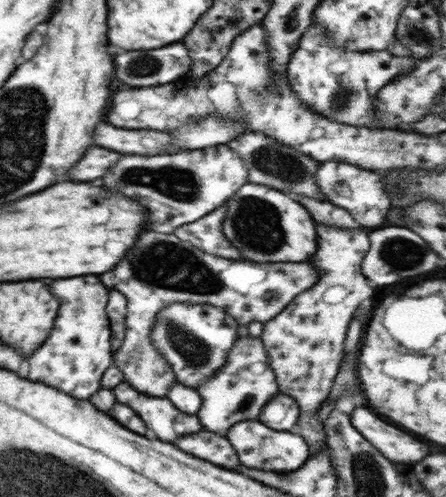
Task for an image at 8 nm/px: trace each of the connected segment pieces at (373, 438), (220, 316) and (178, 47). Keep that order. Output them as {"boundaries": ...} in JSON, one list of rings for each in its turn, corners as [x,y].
{"boundaries":[[[[356,408],[352,411],[352,426],[392,462],[420,462],[430,452],[426,444],[382,422],[368,408]]],[[[174,302],[160,310],[150,337],[155,348],[172,365],[177,382],[196,388],[212,378],[226,364],[228,354],[239,338],[238,325],[238,321],[225,309]]],[[[170,44],[160,50],[134,50],[114,58],[116,78],[128,86],[158,86],[184,78],[192,57],[184,44]]]]}

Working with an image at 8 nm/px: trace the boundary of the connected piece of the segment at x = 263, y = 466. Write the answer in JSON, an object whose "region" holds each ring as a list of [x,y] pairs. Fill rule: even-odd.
{"region":[[[238,422],[228,432],[228,440],[238,452],[240,462],[252,470],[289,473],[298,470],[310,458],[310,449],[304,438],[290,432],[276,432],[260,422]]]}

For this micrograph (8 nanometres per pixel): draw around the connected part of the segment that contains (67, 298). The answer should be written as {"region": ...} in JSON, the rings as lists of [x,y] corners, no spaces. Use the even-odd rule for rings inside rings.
{"region":[[[96,276],[62,278],[52,284],[52,294],[60,300],[60,308],[46,341],[26,357],[29,362],[28,380],[57,388],[80,400],[89,400],[102,387],[102,375],[113,365],[114,352],[110,320],[107,314],[102,318],[106,288],[102,286],[102,296],[96,296],[92,294],[92,286],[96,284],[100,284]]]}

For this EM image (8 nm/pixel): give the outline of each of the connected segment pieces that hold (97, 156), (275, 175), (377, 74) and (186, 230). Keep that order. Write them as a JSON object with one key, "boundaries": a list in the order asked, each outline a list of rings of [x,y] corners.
{"boundaries":[[[[90,148],[84,154],[84,158],[68,172],[68,178],[76,182],[90,182],[90,180],[102,178],[118,160],[120,160],[120,154],[114,150]]],[[[244,132],[228,141],[228,148],[233,150],[247,168],[247,182],[263,184],[283,193],[294,192],[300,195],[327,200],[324,194],[320,194],[320,188],[316,184],[316,171],[319,163],[304,156],[298,150],[288,144],[280,144],[274,138],[268,138],[260,132]]],[[[310,23],[304,31],[298,48],[292,54],[286,72],[288,85],[296,91],[300,101],[322,113],[332,121],[344,122],[352,126],[376,126],[376,116],[372,112],[372,100],[376,93],[394,77],[408,73],[414,67],[414,58],[400,57],[381,51],[353,51],[342,49],[324,37],[324,27]]],[[[228,202],[218,206],[218,209],[208,214],[206,218],[200,218],[200,220],[196,220],[192,224],[180,226],[174,234],[180,240],[192,242],[194,246],[198,246],[200,250],[204,250],[208,254],[216,254],[216,256],[222,256],[222,258],[234,258],[234,260],[240,258],[238,250],[220,232],[224,214],[226,213],[226,205],[228,205]]]]}

